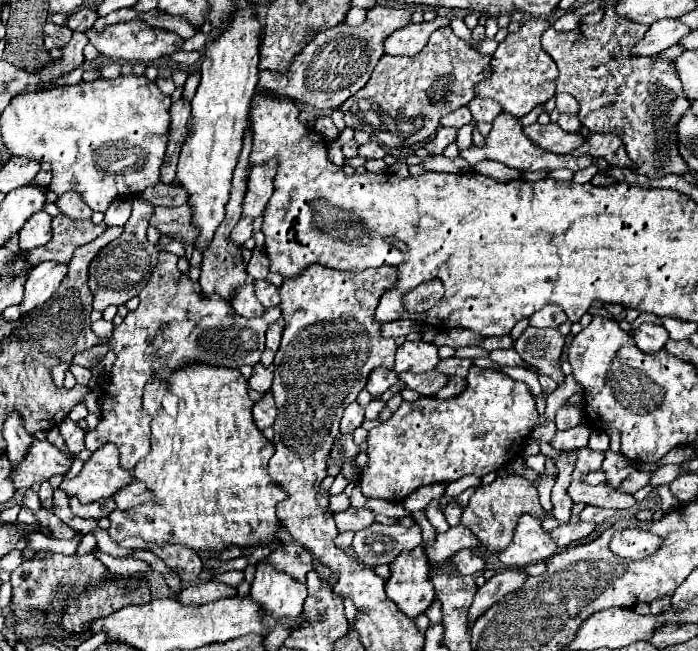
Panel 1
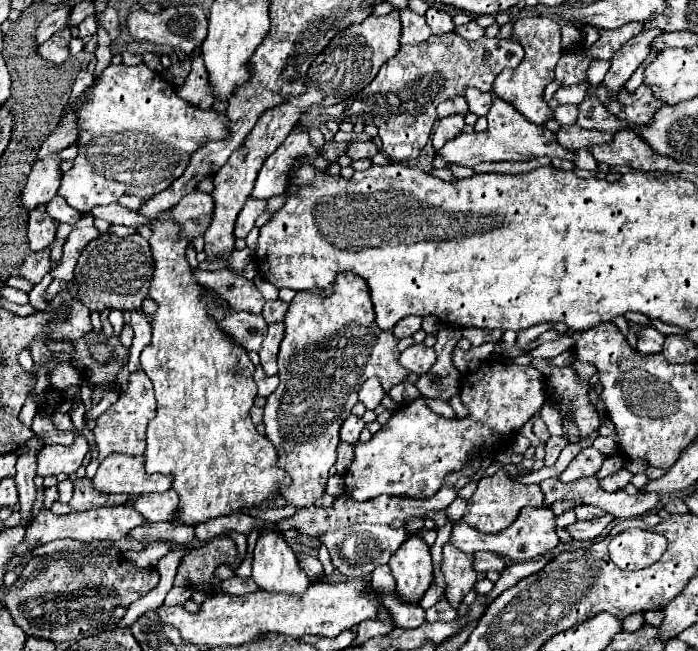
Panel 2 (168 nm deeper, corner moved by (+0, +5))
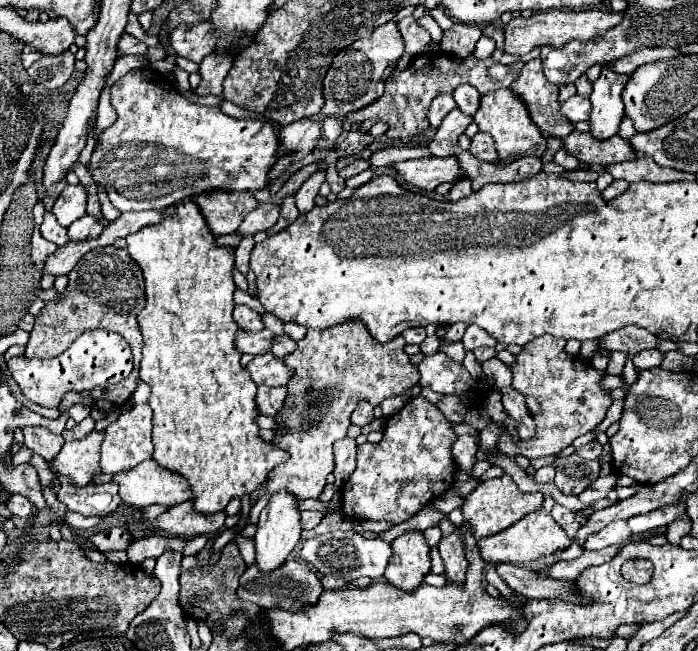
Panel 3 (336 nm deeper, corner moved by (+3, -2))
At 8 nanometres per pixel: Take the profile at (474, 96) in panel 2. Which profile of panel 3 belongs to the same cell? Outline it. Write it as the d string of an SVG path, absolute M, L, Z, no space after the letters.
M463 84L463 86L457 86L457 90L453 92L453 98L457 102L457 106L461 106L461 110L469 116L473 116L479 108L479 102L481 102L481 94L469 86L469 84Z

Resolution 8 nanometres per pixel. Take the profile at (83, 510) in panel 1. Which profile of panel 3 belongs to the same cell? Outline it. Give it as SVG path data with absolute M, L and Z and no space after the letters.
M47 462L51 472L61 480L61 488L57 492L57 500L61 504L65 504L69 510L75 510L83 516L107 516L111 514L119 502L119 490L115 482L109 484L89 484L89 486L75 486L71 484L67 478L63 478L61 474L57 474L57 470L53 470L51 462Z

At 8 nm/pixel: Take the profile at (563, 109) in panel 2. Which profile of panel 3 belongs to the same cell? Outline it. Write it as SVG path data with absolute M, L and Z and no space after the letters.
M579 94L571 96L569 100L565 100L565 102L561 104L561 114L563 114L565 118L569 118L573 124L575 124L575 122L581 122L581 120L587 120L587 118L589 118L589 110L591 110L589 98L579 96Z

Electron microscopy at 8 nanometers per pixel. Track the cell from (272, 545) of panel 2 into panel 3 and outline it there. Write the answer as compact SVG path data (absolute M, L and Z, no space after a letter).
M285 490L271 494L269 504L263 508L259 522L257 522L257 534L255 534L255 548L257 548L257 564L261 572L271 572L279 568L289 552L295 548L295 544L301 538L301 512L297 508L297 498Z

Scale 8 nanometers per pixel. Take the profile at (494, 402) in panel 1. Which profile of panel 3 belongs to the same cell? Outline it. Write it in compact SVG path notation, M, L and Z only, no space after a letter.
M417 396L387 420L379 444L357 446L357 468L341 488L343 512L353 520L385 520L401 524L415 516L429 500L439 498L455 482L451 444L457 440L441 410Z

